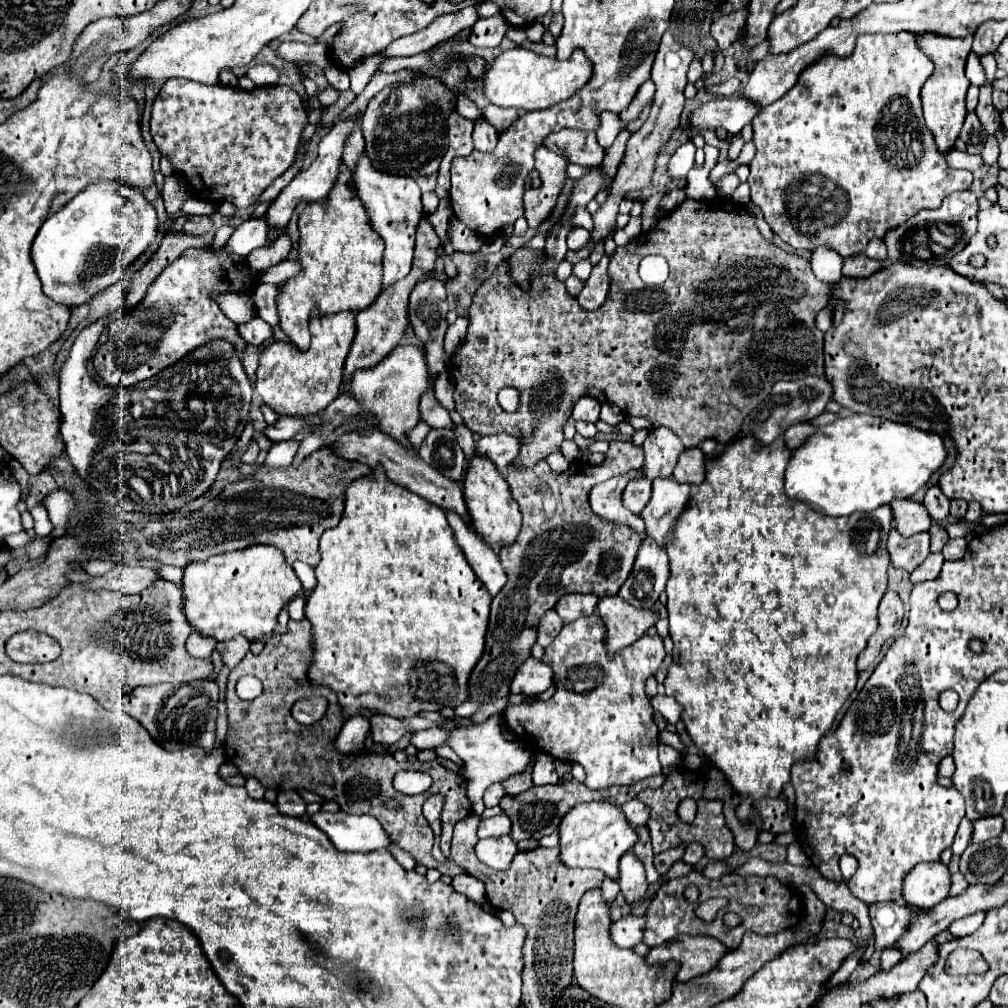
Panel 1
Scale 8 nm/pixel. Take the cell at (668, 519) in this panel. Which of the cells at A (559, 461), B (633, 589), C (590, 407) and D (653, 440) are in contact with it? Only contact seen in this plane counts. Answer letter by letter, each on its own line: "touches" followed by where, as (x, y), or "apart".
A: apart
B: touches (655, 539)
C: apart
D: touches (661, 477)

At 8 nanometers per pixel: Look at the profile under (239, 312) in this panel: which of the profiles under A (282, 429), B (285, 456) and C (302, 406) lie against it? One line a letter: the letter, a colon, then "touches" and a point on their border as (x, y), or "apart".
A: apart
B: apart
C: apart

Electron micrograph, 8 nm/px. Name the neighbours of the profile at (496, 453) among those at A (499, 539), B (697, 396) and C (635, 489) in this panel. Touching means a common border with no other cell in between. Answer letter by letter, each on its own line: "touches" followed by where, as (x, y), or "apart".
A: touches (491, 461)
B: touches (510, 434)
C: apart

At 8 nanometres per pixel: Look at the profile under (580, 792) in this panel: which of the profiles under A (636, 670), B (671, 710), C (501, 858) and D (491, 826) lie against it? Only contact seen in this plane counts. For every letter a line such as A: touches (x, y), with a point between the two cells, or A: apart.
A: touches (619, 784)
B: apart
C: touches (512, 839)
D: touches (510, 821)

